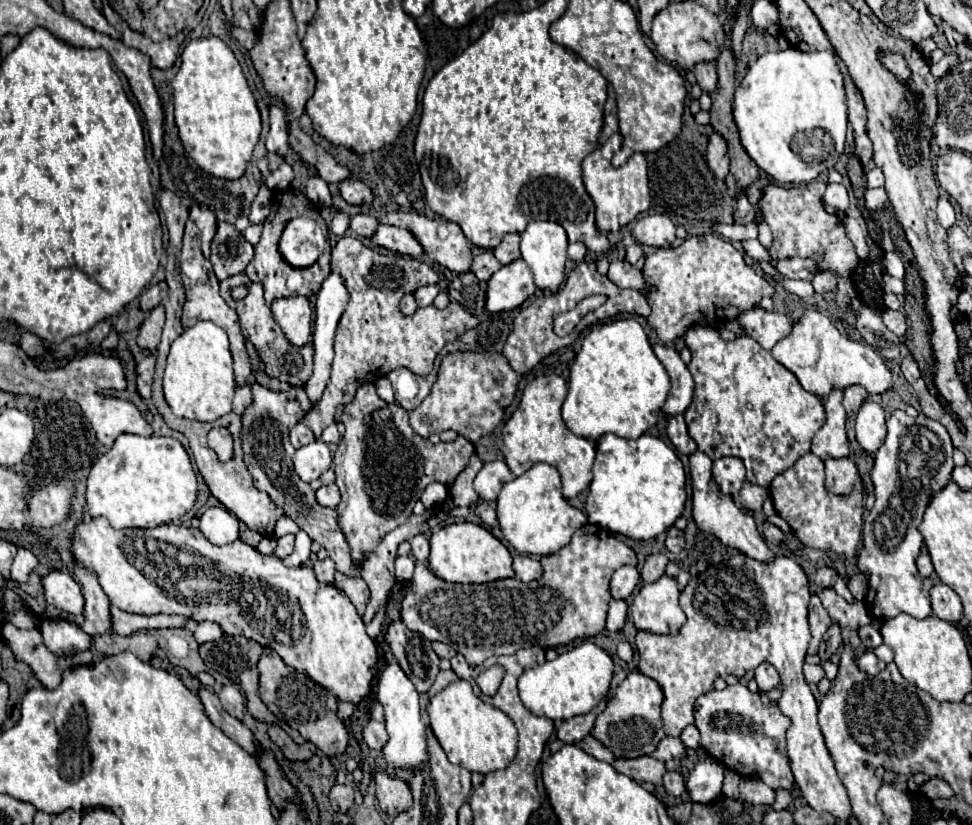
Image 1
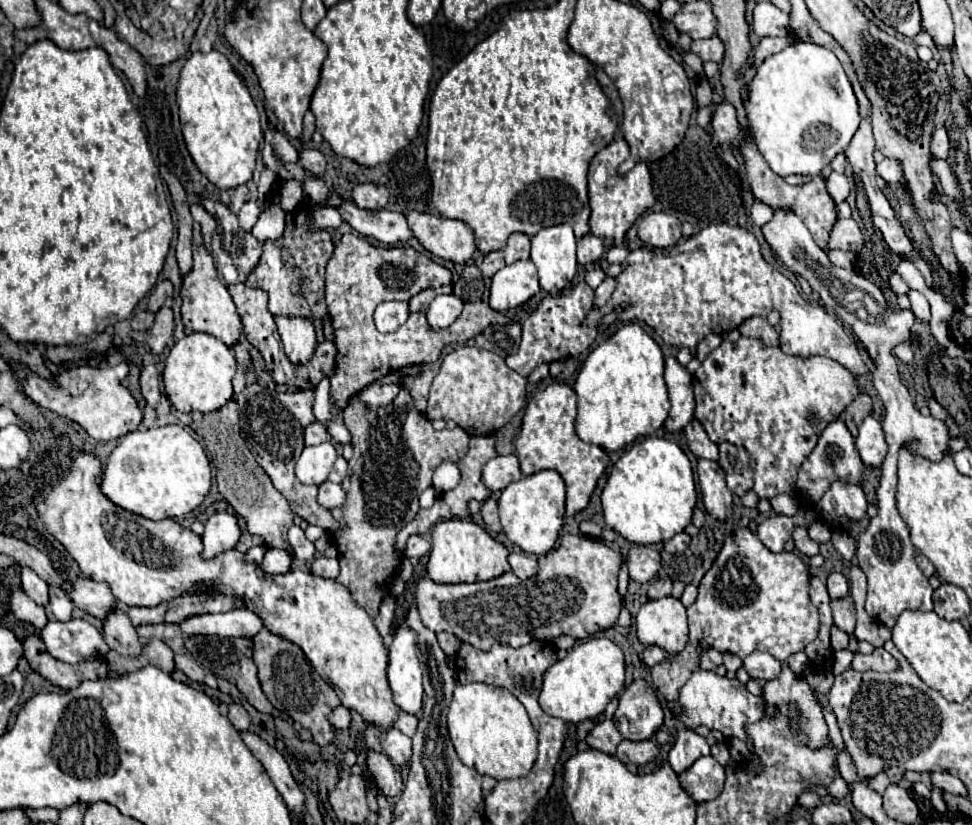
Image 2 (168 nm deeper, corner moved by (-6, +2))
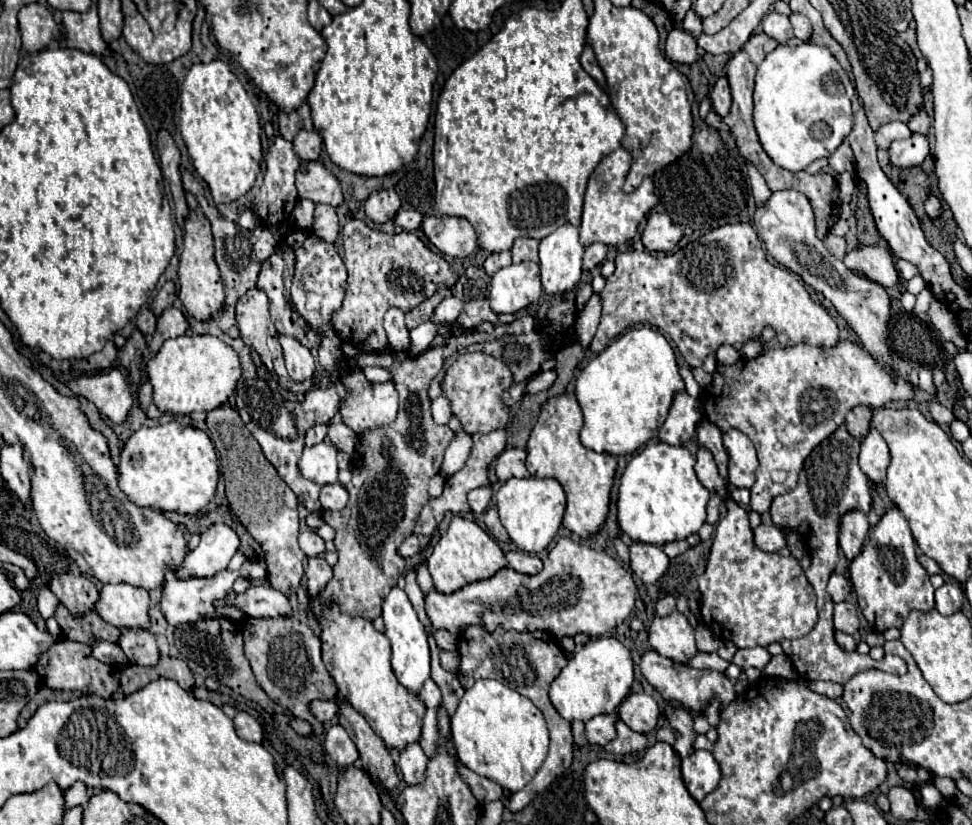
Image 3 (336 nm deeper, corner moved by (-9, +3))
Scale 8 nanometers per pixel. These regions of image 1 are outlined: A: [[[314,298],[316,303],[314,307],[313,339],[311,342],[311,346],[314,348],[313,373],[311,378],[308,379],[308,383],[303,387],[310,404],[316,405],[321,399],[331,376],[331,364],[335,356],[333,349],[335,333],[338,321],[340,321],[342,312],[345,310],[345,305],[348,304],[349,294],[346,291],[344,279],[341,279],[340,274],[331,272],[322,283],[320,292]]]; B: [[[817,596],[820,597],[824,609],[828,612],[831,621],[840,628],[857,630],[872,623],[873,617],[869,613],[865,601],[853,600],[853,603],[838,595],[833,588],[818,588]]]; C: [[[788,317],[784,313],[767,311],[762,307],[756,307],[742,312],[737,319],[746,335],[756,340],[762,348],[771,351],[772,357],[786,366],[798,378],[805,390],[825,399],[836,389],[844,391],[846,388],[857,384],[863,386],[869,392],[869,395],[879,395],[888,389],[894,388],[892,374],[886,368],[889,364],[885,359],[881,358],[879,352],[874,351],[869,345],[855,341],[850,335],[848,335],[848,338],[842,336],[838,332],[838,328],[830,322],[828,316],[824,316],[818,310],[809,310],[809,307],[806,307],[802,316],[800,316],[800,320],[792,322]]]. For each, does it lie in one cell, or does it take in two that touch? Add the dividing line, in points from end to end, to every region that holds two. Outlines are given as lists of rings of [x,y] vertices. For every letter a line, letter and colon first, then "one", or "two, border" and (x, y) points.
A: one
B: one
C: two, border (793, 322), (788, 333), (771, 350)

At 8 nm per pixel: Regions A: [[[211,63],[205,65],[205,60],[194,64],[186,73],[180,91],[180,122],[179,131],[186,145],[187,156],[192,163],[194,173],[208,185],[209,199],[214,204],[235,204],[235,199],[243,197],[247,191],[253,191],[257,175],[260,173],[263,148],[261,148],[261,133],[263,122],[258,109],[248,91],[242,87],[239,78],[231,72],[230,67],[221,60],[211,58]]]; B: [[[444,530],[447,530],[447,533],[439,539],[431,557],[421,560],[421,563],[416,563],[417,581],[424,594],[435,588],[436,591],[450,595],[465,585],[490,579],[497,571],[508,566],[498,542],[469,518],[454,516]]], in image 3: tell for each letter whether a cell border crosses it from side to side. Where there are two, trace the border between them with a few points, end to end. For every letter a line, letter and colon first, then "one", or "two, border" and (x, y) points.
A: one
B: two, border (424, 559), (428, 573), (434, 587)

